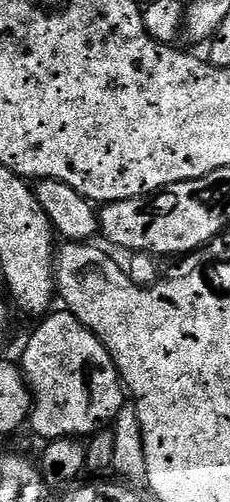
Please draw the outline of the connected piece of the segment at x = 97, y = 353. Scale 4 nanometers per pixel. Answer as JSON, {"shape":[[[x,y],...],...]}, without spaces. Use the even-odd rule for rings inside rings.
{"shape":[[[52,311],[39,322],[32,338],[24,345],[22,368],[32,391],[33,410],[30,414],[30,429],[45,442],[56,441],[59,437],[88,439],[100,429],[109,428],[116,416],[126,405],[126,390],[116,370],[114,359],[106,347],[74,314],[67,311]]]}

